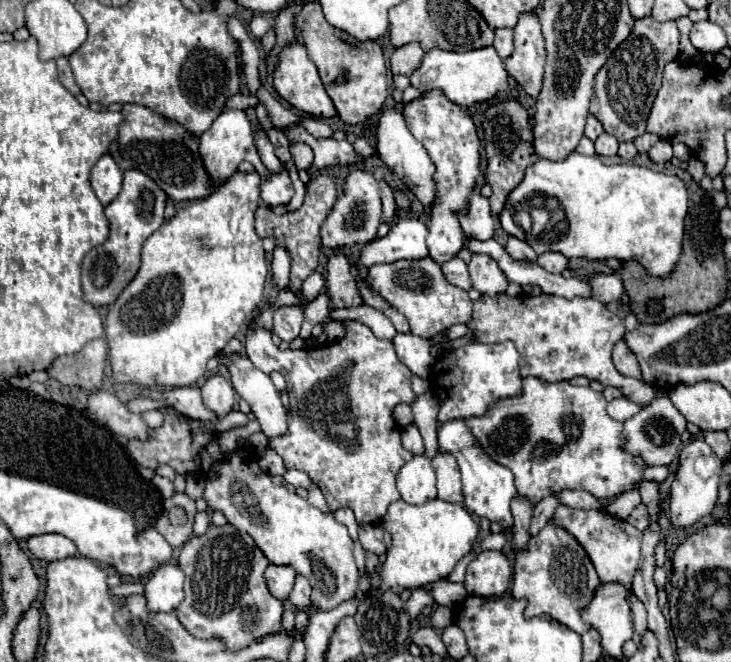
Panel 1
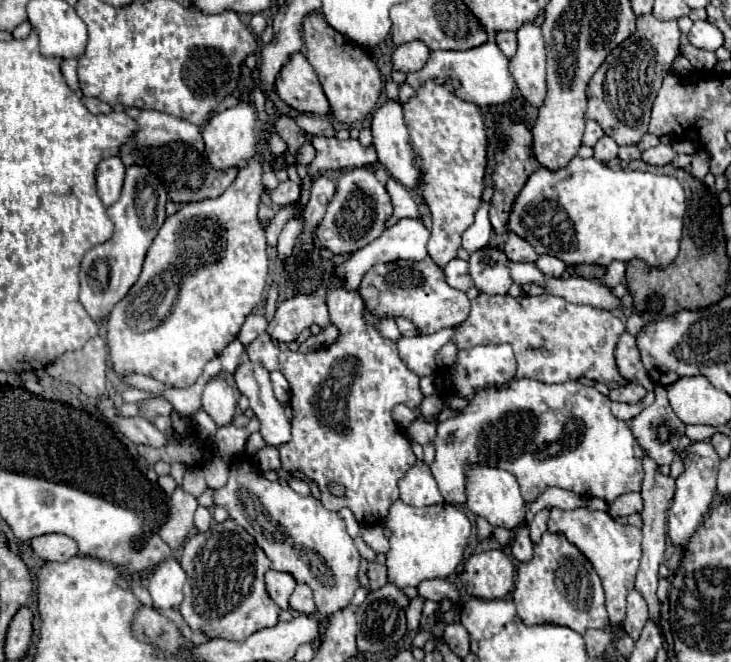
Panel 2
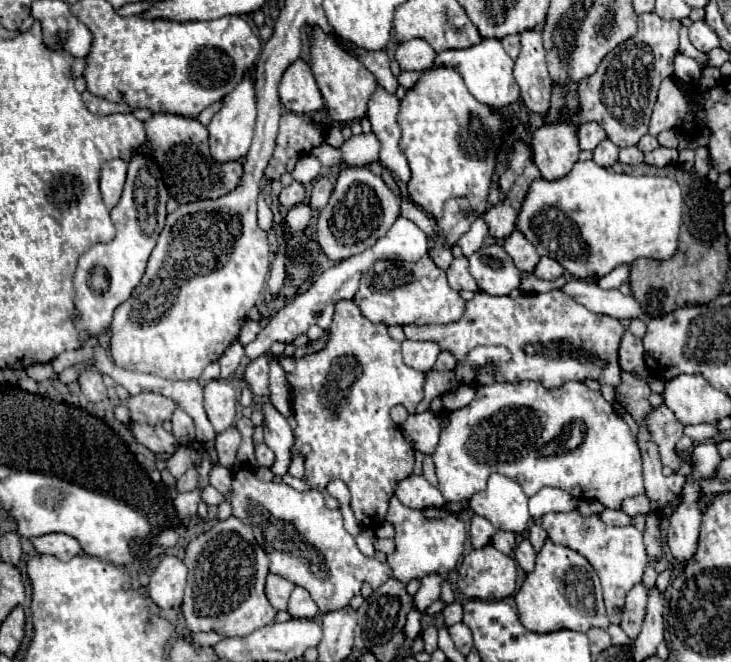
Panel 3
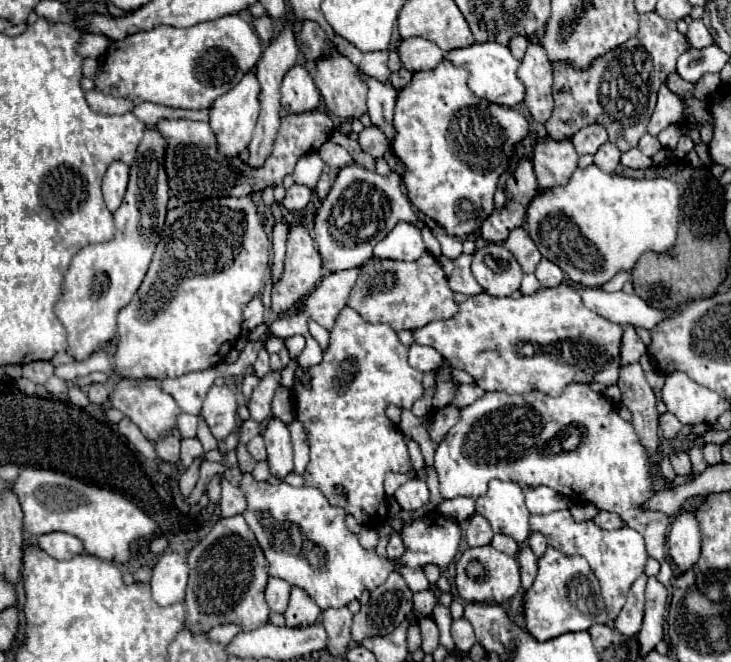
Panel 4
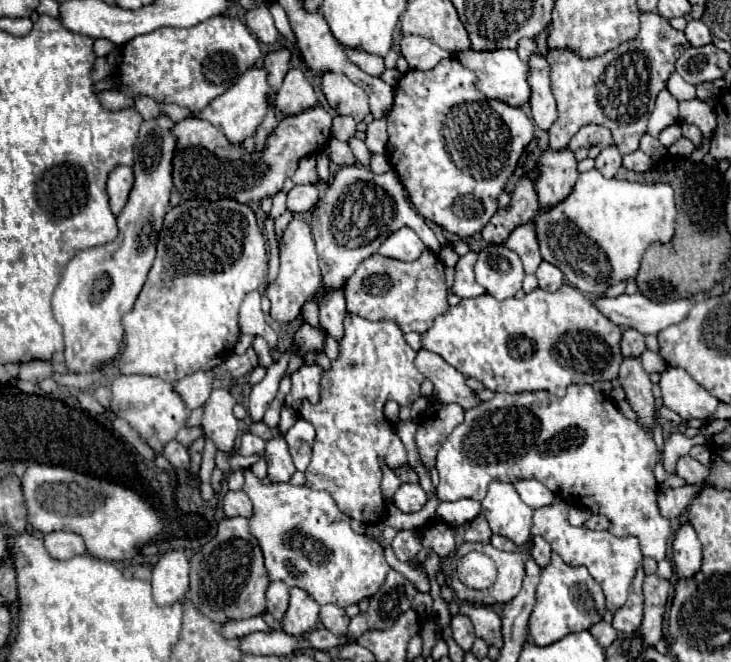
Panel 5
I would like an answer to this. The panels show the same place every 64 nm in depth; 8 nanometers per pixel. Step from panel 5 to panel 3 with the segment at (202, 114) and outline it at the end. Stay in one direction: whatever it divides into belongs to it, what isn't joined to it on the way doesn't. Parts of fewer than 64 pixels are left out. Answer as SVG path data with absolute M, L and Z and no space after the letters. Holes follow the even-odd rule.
M242 80L234 92L226 94L222 98L222 108L212 116L212 122L208 124L210 132L210 148L212 156L216 160L238 160L248 154L250 142L252 142L252 132L254 132L254 122L257 118L256 96L254 96L254 82L252 80Z

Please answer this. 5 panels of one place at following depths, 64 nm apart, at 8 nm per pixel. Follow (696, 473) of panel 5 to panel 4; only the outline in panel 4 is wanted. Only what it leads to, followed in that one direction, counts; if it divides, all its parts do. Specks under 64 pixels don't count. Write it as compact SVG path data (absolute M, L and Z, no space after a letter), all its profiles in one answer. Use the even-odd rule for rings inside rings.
M674 454L672 456L672 466L674 466L674 472L678 476L694 478L694 468L692 468L692 462L690 462L688 454Z

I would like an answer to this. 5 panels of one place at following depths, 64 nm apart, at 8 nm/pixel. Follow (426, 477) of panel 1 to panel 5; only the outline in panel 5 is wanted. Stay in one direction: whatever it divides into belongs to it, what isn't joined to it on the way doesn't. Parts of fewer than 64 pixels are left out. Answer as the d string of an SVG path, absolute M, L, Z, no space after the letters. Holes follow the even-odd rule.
M402 484L394 494L394 504L406 514L420 512L424 508L426 500L428 498L426 498L420 484Z

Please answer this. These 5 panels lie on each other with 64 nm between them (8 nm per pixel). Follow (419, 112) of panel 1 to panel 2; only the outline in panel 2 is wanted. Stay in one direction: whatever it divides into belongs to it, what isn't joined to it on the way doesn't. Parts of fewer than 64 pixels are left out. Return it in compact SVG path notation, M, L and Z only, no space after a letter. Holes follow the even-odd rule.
M430 78L406 104L402 104L404 124L408 128L410 144L414 150L414 162L422 172L422 178L418 186L412 188L412 192L418 200L426 202L432 212L432 236L428 240L428 254L440 268L456 258L460 238L474 222L474 214L482 204L488 162L488 132L484 114L478 104L458 98L458 88L460 82L454 78L446 78L442 84Z

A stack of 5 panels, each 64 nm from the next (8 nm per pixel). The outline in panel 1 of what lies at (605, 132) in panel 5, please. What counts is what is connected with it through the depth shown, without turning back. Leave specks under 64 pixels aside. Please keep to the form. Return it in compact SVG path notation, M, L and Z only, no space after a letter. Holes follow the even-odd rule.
M588 116L588 124L586 124L586 130L584 130L584 136L590 138L590 140L596 140L602 132L604 132L602 124L594 116Z

